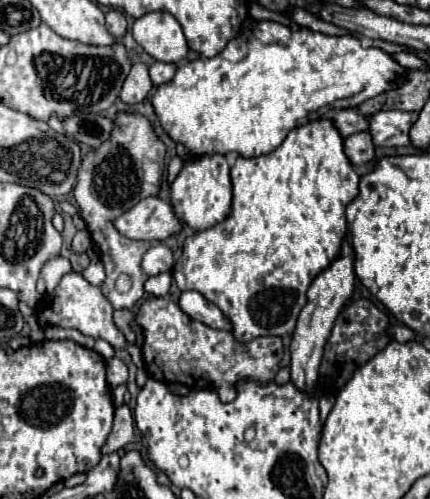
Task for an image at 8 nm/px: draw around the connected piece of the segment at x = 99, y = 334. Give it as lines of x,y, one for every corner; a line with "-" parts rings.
70,272
66,276
62,276
60,284
54,288
54,292
50,294
50,312
40,310
38,312
38,324
40,326
58,326
58,328
74,328
86,336
92,338
102,338
106,340
114,350
125,349
131,356
133,363
138,368
144,367
142,350
136,345
129,344
124,338
124,334
116,328
114,320
112,320
112,304
104,298
102,290
98,286
92,286
82,274
78,272

